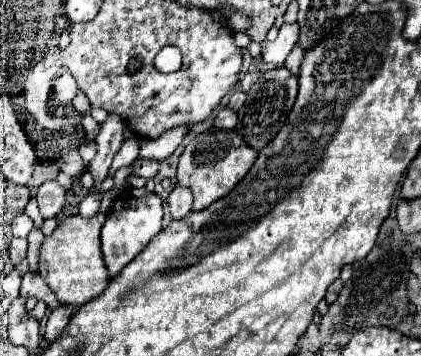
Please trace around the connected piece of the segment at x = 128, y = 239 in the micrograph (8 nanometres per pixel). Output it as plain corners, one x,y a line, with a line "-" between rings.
122,193
112,203
108,219
102,227
102,257
110,277
120,273
146,247
146,243
150,243
150,239
160,233
162,215
162,197
156,193
148,193
144,197
132,197
130,193

